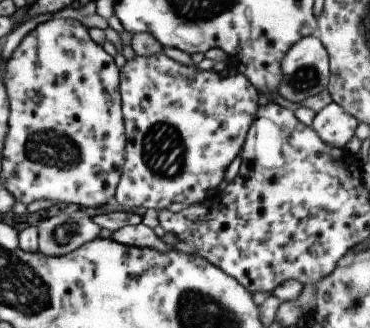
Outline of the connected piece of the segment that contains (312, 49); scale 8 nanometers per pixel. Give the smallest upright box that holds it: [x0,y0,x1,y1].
[276,35,329,106]

